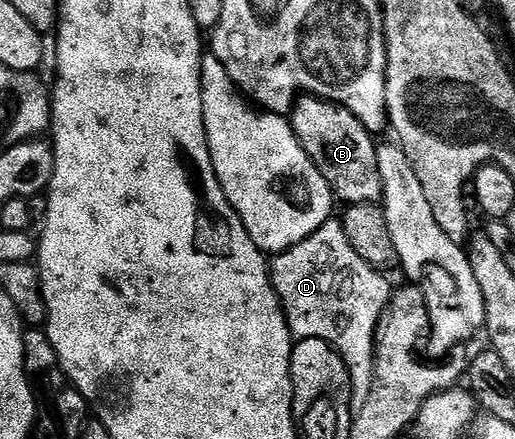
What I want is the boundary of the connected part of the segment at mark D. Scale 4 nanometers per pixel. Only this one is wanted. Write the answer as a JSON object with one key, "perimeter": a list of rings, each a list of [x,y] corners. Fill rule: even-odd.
{"perimeter":[[[330,217],[299,245],[276,252],[271,259],[271,274],[294,340],[327,341],[341,352],[351,377],[353,406],[361,407],[373,380],[373,335],[391,294],[386,276],[355,253],[337,217]]]}

